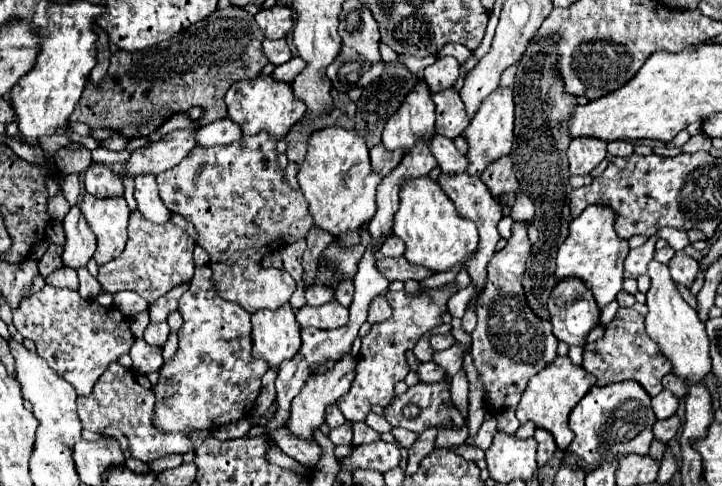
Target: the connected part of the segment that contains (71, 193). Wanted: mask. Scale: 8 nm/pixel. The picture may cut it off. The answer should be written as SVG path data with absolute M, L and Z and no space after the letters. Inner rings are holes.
M62 175L60 185L62 185L62 193L64 193L66 201L68 201L70 205L76 205L76 203L78 203L78 195L80 195L78 175Z

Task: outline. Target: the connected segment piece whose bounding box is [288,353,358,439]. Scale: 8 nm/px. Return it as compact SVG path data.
M346 353L346 355L340 357L340 361L334 363L334 367L326 369L324 373L314 373L314 375L308 377L308 383L294 397L292 409L290 409L290 425L288 425L288 429L296 437L310 439L312 431L324 423L324 411L326 411L326 407L332 405L332 403L336 403L340 395L344 395L344 393L350 391L350 385L352 385L354 373L356 373L356 363L358 363L358 357L354 357L352 353Z

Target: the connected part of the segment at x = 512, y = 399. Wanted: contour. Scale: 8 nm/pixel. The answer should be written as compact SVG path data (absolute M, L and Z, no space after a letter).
M530 223L512 225L512 237L506 247L490 259L484 291L480 291L476 299L478 325L472 331L470 355L474 357L474 365L484 381L484 399L490 411L516 407L530 377L556 359L558 339L552 333L550 321L538 319L524 301L522 275L532 247L528 227Z

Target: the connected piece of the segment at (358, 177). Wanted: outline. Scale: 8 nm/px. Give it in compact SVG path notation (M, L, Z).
M326 127L312 133L308 139L308 153L300 165L298 183L310 203L310 213L316 227L336 237L348 229L352 231L362 223L368 223L376 213L376 189L380 179L382 175L372 171L368 147L356 131Z

